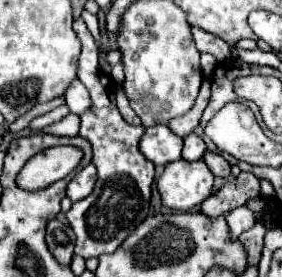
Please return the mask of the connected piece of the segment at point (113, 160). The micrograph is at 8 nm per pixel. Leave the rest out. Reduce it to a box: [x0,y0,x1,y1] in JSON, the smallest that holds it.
[67,18,155,258]

